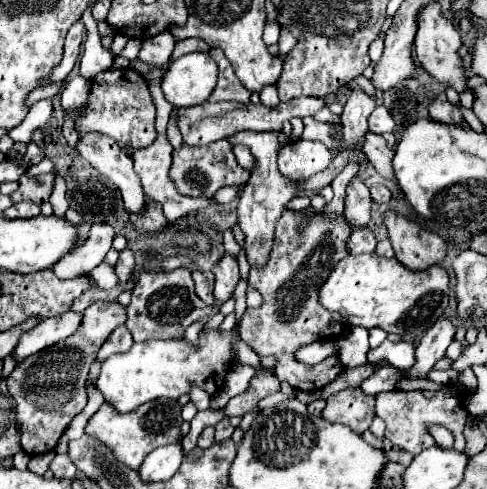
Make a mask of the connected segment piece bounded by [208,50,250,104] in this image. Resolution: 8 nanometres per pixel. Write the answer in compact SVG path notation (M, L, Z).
M210 50L210 56L216 60L218 68L220 68L220 80L212 92L212 96L208 98L208 102L214 102L214 98L222 98L222 100L234 100L234 102L248 102L250 100L250 92L240 84L240 80L236 80L234 68L230 64L230 60L224 56L222 50Z

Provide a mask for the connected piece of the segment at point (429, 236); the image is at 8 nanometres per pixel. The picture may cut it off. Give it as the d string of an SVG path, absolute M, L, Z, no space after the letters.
M392 210L386 212L386 220L396 260L408 270L426 270L444 260L446 242L438 234L422 230L418 224Z

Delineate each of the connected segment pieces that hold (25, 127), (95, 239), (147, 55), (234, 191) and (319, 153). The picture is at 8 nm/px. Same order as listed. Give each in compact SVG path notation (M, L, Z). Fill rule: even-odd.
M42 99L34 103L23 122L16 128L8 131L8 135L13 141L29 143L32 135L40 131L47 124L53 113L51 99Z
M106 222L92 224L92 230L86 242L80 248L76 248L72 254L60 258L60 262L52 266L52 270L62 280L82 276L84 272L92 272L92 268L96 268L104 260L106 252L112 246L114 236L116 236L116 228L112 224L106 224Z
M168 30L148 38L142 42L142 48L138 52L138 60L146 64L156 64L156 66L168 66L170 56L174 50L174 40Z
M230 186L230 188L220 188L218 192L216 192L216 200L218 202L232 202L236 196L238 196L238 192L240 192L240 186Z
M292 140L280 148L278 168L290 180L306 180L316 172L322 172L332 160L332 154L322 142Z

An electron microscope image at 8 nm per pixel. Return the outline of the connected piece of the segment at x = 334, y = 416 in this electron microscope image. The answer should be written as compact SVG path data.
M346 388L328 398L322 416L330 422L344 424L374 448L383 450L383 440L376 438L368 428L374 420L374 396L362 392L362 388Z

